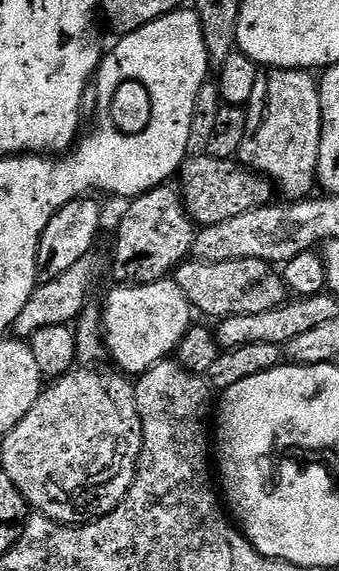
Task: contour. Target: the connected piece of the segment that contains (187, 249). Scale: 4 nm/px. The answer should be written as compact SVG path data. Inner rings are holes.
M159 187L133 198L118 225L118 238L114 241L114 277L122 285L147 285L169 278L191 256L196 226L186 212L177 188Z

